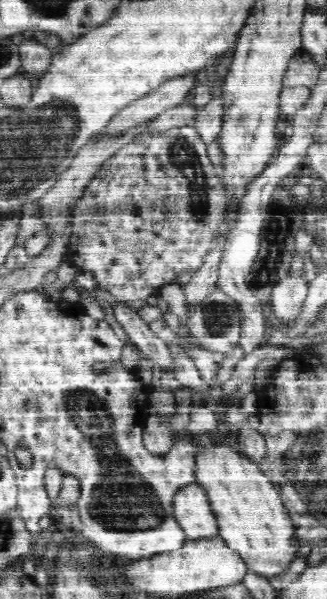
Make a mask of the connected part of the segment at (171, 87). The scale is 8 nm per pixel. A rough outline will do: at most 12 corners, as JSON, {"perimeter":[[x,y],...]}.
{"perimeter":[[196,73],[163,81],[120,107],[86,146],[127,134],[184,103]]}

